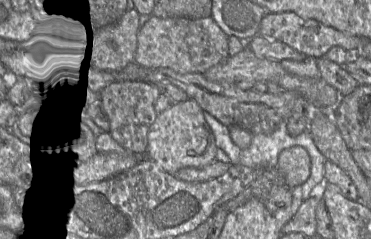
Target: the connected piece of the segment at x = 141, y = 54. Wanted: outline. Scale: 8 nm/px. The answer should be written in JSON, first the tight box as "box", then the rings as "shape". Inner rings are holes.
{"box":[134,16,228,74],"shape":[[[155,16],[140,17],[144,22],[137,33],[137,47],[134,54],[134,63],[139,66],[156,69],[168,68],[179,74],[203,74],[217,65],[228,55],[228,36],[220,29],[211,17],[201,19],[185,18],[157,18]]]}

